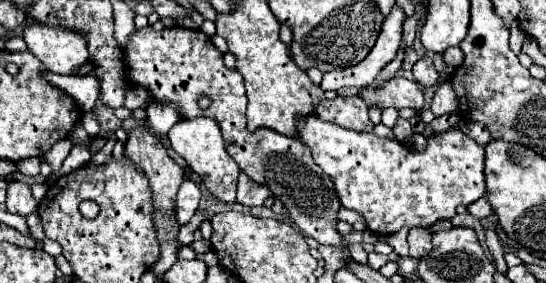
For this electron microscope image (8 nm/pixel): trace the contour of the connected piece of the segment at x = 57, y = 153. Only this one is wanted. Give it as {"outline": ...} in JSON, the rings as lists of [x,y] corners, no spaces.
{"outline":[[[62,139],[62,141],[54,143],[54,147],[44,155],[44,157],[46,157],[46,163],[52,167],[52,175],[50,175],[48,181],[54,181],[54,179],[58,177],[58,171],[60,171],[60,167],[62,167],[62,161],[68,157],[70,149],[72,149],[72,141]]]}

